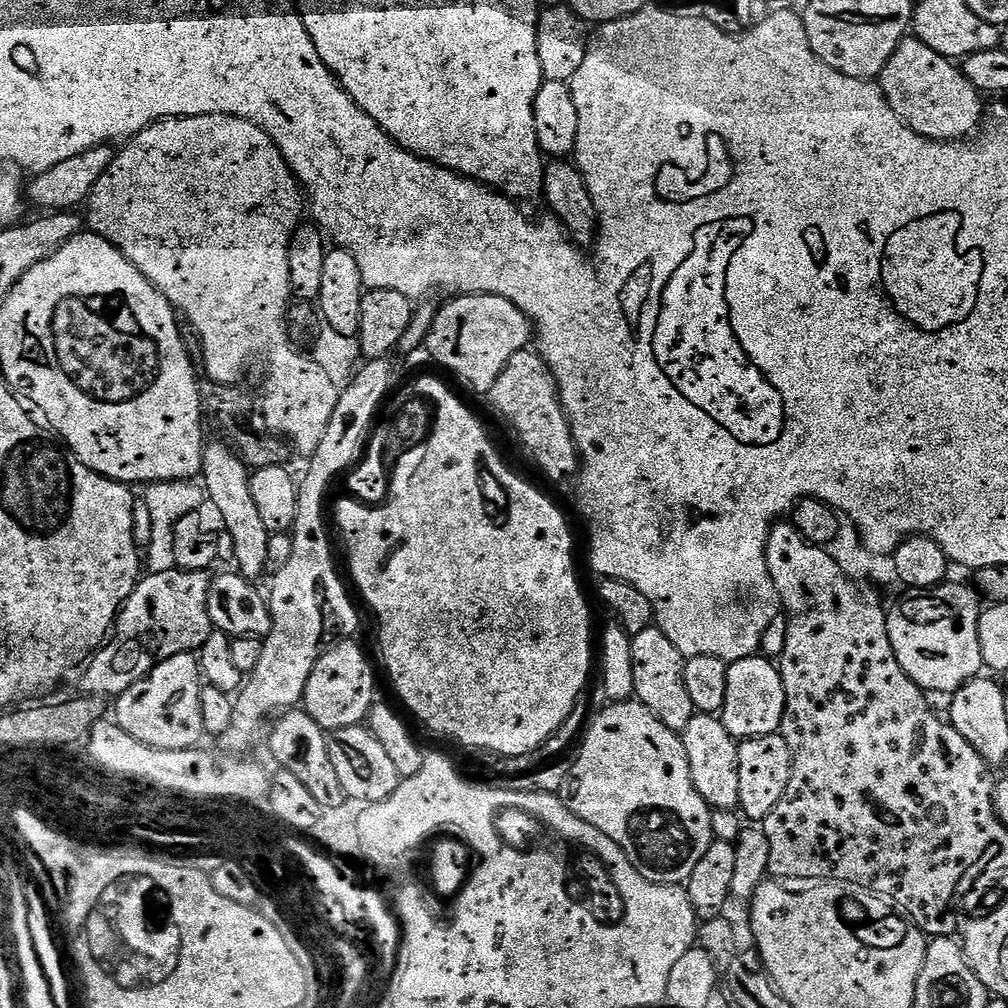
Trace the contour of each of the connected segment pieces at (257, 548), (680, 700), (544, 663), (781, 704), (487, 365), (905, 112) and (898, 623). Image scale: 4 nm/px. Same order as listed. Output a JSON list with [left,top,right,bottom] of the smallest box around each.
[[202,443,273,582],[632,626,698,734],[334,376,594,756],[722,654,786,741],[426,294,534,394],[878,38,984,142],[888,582,984,694]]

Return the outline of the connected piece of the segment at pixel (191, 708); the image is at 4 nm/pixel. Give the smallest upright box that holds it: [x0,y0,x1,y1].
[115,652,205,751]

